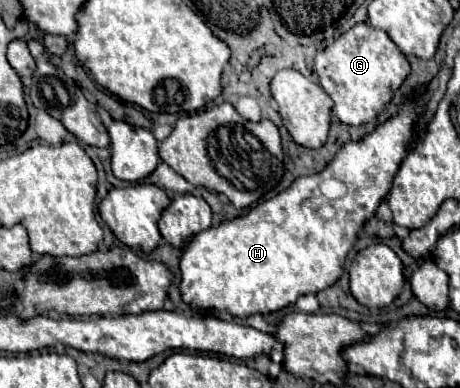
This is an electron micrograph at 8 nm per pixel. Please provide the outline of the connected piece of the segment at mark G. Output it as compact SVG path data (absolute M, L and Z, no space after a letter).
M362 22L336 38L326 50L318 52L314 70L320 76L320 86L334 100L332 112L336 118L344 124L362 126L374 122L392 102L394 94L410 74L410 64L384 30Z

